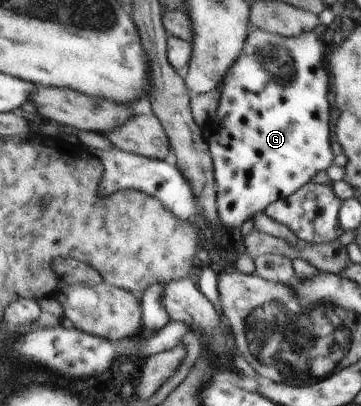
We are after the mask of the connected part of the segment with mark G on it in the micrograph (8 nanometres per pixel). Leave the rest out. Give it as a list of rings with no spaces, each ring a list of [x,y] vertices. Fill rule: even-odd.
[[[248,25],[242,54],[232,62],[232,68],[218,87],[218,106],[210,120],[210,136],[206,142],[211,157],[215,183],[215,208],[220,223],[227,230],[240,228],[244,220],[262,212],[271,203],[293,195],[318,170],[328,170],[332,164],[330,132],[328,132],[328,100],[320,100],[320,72],[324,60],[324,44],[314,32],[300,36],[276,36]]]

